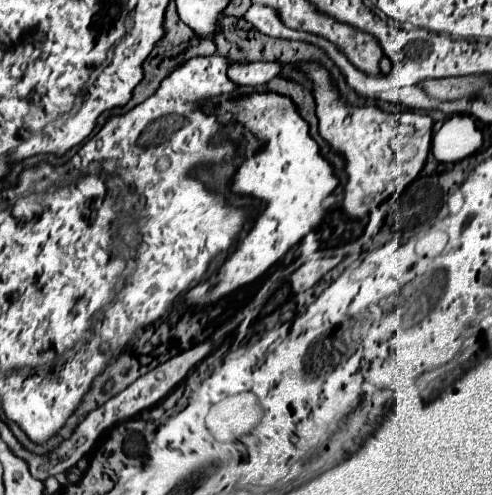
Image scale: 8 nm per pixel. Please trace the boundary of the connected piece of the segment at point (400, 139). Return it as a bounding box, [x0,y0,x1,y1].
[303,64,433,218]

